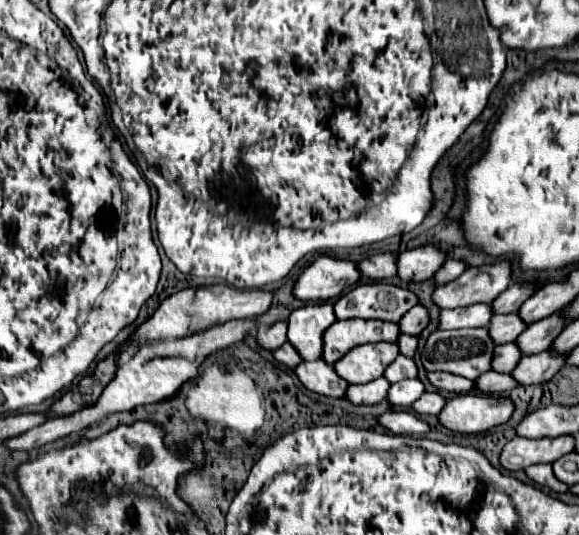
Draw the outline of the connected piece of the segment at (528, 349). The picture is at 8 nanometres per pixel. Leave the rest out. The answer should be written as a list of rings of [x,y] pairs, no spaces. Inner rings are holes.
[[[559,312],[551,318],[545,318],[543,322],[535,322],[531,326],[527,326],[527,330],[523,330],[515,344],[521,350],[523,356],[531,356],[531,354],[539,354],[543,350],[547,350],[547,346],[551,346],[551,342],[559,336],[559,332],[563,330],[563,318],[559,318]]]

